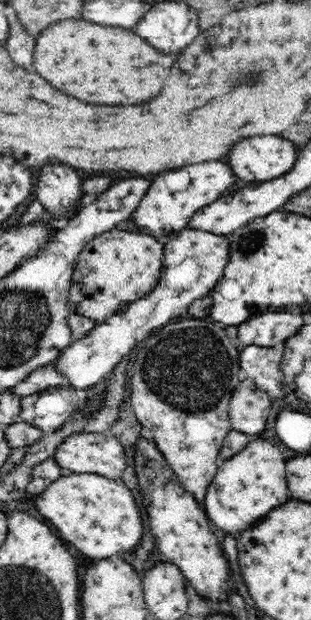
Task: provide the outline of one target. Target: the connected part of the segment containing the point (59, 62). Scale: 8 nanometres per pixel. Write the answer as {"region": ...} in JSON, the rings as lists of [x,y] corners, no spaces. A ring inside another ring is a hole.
{"region":[[[84,18],[50,24],[35,42],[33,58],[36,71],[56,89],[92,105],[136,105],[156,97],[170,65],[178,59],[174,53],[166,55],[156,51],[133,29],[100,27]]]}

